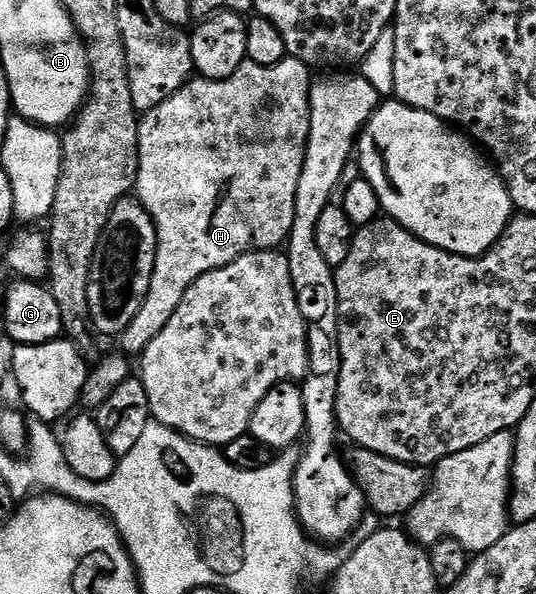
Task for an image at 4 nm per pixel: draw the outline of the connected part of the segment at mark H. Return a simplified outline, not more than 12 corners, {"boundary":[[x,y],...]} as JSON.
{"boundary":[[249,60],[138,124],[140,356],[200,276],[290,237],[311,71]]}

